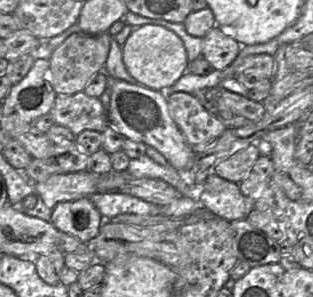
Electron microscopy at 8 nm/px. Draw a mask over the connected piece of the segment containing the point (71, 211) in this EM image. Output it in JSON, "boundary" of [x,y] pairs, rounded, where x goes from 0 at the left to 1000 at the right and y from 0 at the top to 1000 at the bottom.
{"boundary":[[[284,663],[192,680],[163,717],[163,751],[201,785],[243,798],[291,835],[335,737]]]}

